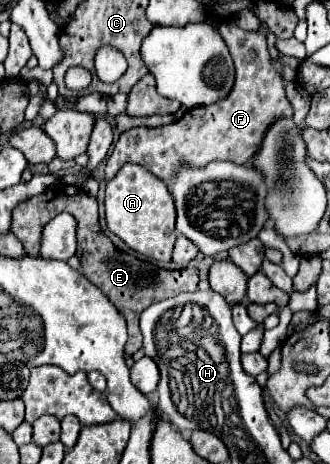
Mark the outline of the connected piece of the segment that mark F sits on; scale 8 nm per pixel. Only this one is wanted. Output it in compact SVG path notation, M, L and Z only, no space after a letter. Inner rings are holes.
M223 21L219 33L225 39L235 63L235 83L229 95L217 103L189 109L181 119L165 127L135 127L121 133L107 159L105 179L113 179L125 163L143 165L163 181L175 181L183 165L191 169L203 169L211 161L245 165L259 149L267 125L271 125L271 121L279 115L293 115L291 103L285 97L283 79L271 65L265 39L267 31L269 27L265 21L261 21L257 31L243 31L233 21Z

